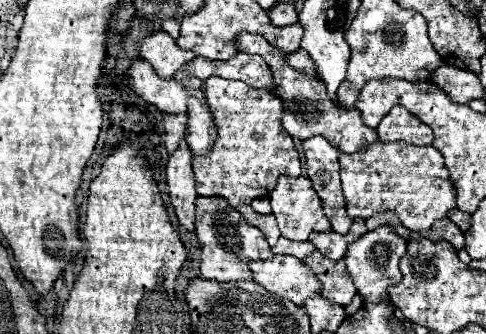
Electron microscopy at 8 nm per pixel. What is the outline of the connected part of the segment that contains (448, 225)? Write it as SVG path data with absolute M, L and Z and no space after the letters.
M441 219L439 223L435 223L435 227L423 231L423 237L435 239L435 241L445 239L445 241L449 241L455 249L461 249L461 247L465 245L465 235L463 235L463 231L459 231L459 227L457 227L451 219Z

